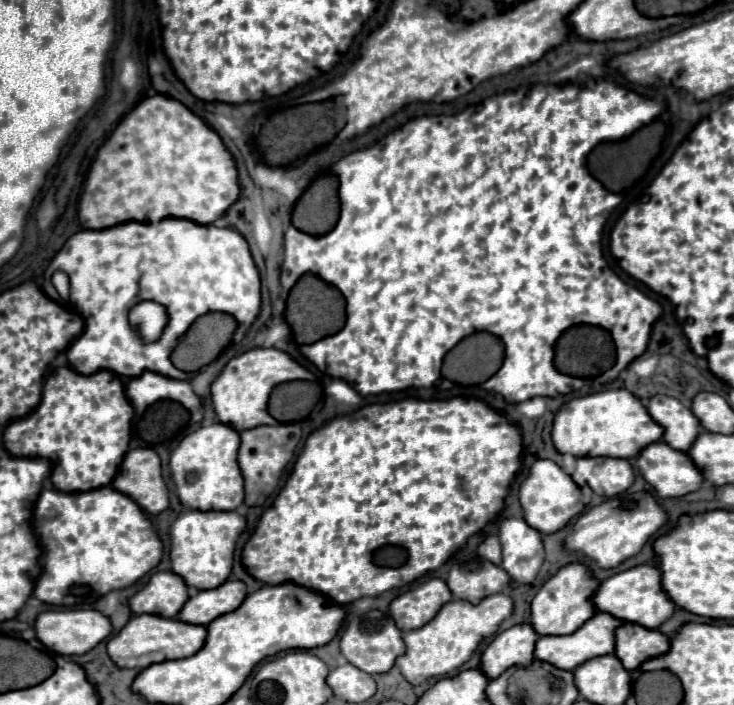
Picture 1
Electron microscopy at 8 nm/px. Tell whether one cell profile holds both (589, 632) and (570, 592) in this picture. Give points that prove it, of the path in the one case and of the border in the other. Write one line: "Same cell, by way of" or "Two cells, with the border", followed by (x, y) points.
Two cells, with the border (540, 637), (573, 634), (589, 618), (592, 618), (596, 612)

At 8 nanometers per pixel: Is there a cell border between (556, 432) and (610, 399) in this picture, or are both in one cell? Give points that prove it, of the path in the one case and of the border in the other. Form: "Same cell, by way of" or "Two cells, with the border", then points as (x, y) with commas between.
Same cell, by way of (579, 407)

